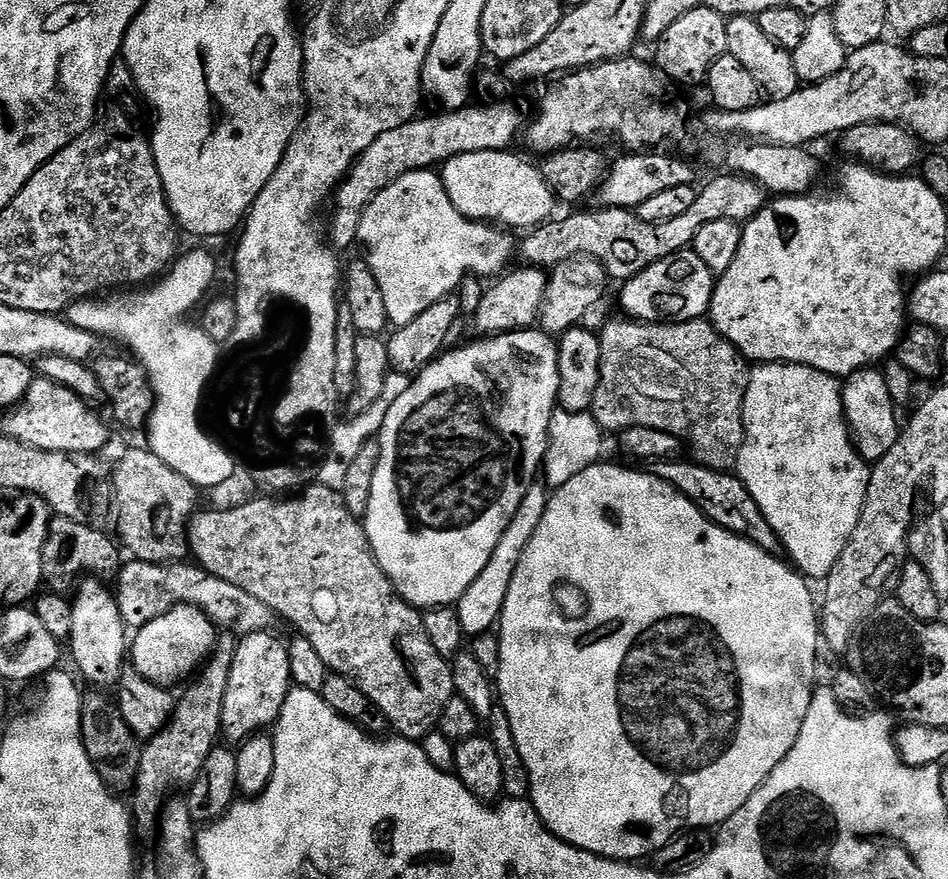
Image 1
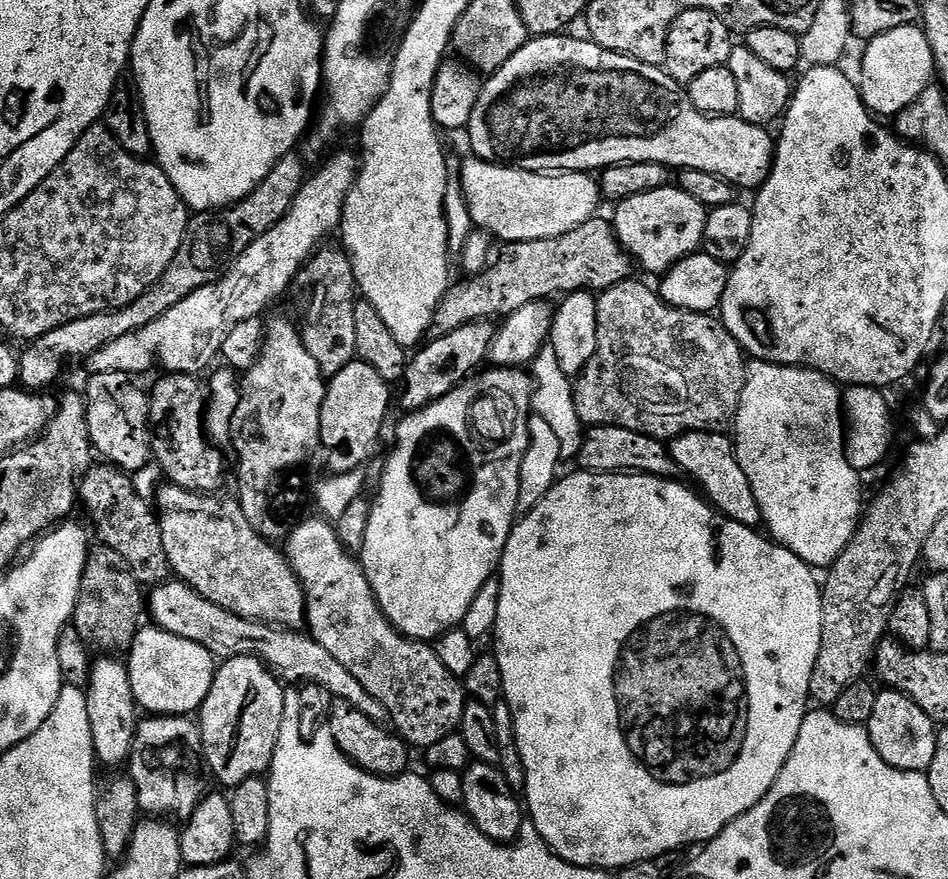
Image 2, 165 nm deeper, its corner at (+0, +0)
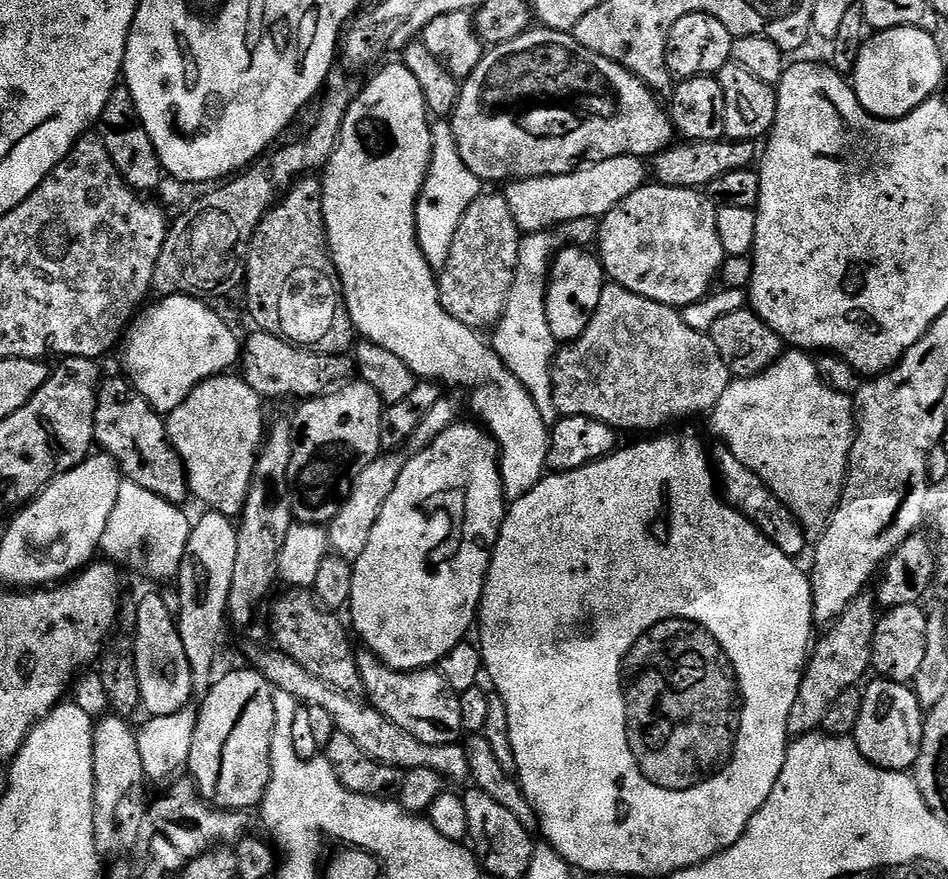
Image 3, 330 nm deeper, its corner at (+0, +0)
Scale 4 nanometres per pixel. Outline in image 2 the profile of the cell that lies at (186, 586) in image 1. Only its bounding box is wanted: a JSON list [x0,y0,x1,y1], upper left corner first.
[146,578,388,724]

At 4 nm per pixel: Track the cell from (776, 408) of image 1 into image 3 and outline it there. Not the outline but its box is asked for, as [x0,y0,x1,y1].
[710,350,857,533]

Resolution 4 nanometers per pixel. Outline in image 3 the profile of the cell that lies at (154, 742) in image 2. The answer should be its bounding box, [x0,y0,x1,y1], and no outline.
[148,778,254,860]

